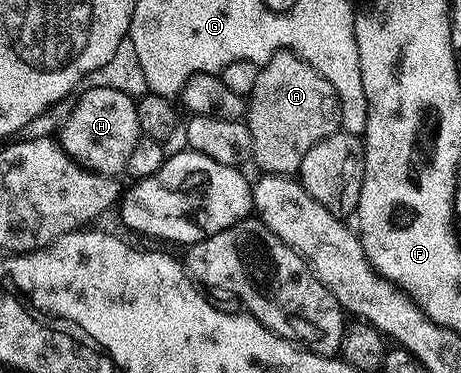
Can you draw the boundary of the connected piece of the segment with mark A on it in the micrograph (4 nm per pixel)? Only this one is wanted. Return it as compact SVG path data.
M278 50L267 62L261 63L256 88L252 88L246 103L244 121L252 132L253 165L258 165L259 171L268 174L297 175L304 156L308 156L310 149L329 134L339 133L343 118L342 105L332 84L297 54L290 50Z

